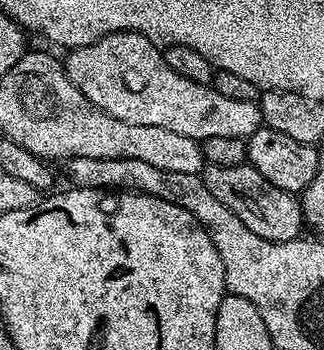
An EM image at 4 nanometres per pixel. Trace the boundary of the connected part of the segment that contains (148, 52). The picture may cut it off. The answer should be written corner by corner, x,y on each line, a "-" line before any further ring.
112,33
95,43
85,47
68,50
64,58
65,73
83,91
83,95
95,107
99,107
107,115
115,119
123,119
123,123
135,123
143,127
167,127
167,131
175,131
179,135
187,135
191,139
204,143
215,135
248,138
255,130
262,128
261,106
257,101
240,101
227,99
227,95
219,95
212,84
195,83
183,75
179,75
165,62
164,52
138,33

